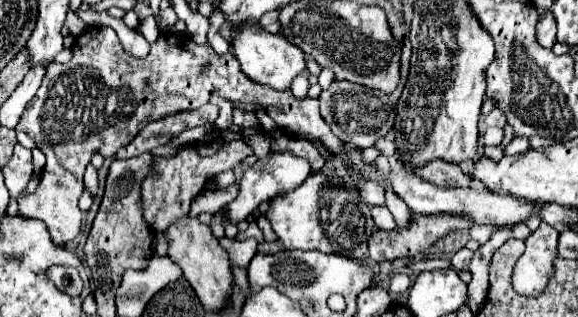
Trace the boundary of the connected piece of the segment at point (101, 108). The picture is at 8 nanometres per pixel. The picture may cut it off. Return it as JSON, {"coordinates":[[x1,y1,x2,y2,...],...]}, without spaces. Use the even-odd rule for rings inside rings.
{"coordinates":[[91,26,75,38,71,50,73,58,67,64,51,62,47,66,41,88,25,106,17,124,17,130,23,130,33,138,37,148,47,156,37,190,19,198,19,216,41,220,55,246,75,240,81,230,83,214,77,208,77,200,83,194,83,172,93,154,99,152,103,158,113,158,115,152,121,146,127,146,149,120,163,120,177,112,197,110,211,96,263,106,279,128,289,130,291,134,321,138,325,148,339,156,339,140,319,116,317,100,309,96,299,100,291,90,275,92,273,88,255,84,239,72,239,66,229,52,217,54,209,44,195,44,189,36,161,34,147,58,135,58,121,48,113,28],[111,90,115,90,115,96,119,96,117,90,127,90,121,108,111,110],[69,106,87,108,79,108,71,114]]}

